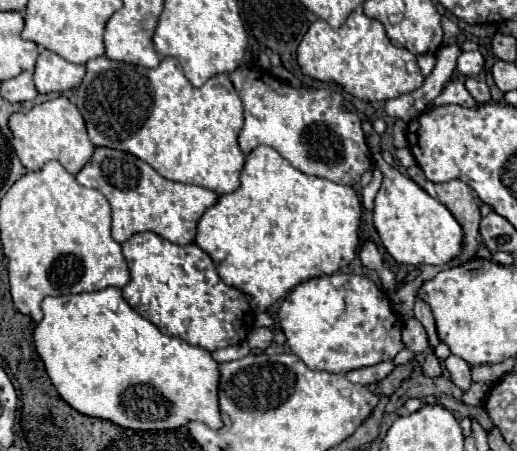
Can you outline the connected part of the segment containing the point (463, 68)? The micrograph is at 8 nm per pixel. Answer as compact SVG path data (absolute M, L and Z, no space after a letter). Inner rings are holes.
M473 50L473 52L461 52L459 60L457 60L457 70L463 76L477 76L485 66L485 60L481 56L481 52Z

